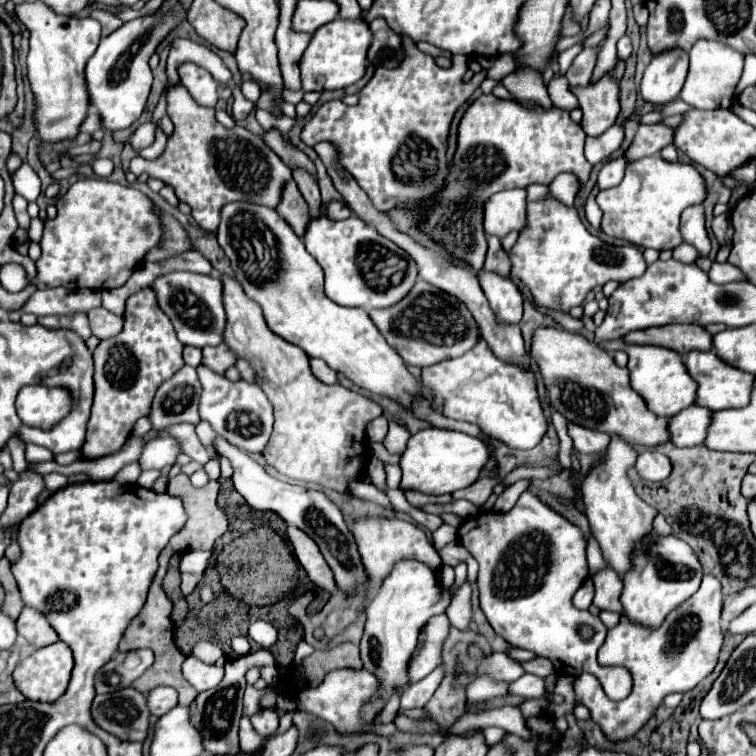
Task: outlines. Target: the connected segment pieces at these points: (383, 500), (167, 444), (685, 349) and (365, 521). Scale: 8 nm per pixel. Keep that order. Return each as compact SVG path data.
M353 481L353 485L349 485L349 491L361 499L367 499L367 501L373 501L373 503L379 503L383 507L389 507L387 503L387 495L383 491L379 491L375 485L371 483L365 483L365 481Z
M161 437L147 443L139 463L141 469L163 469L165 465L175 465L179 453L181 445L177 445L177 441L173 441L171 437Z
M663 325L663 327L649 327L641 331L633 331L625 337L625 341L637 343L637 345L659 345L673 349L677 353L689 353L689 351L711 351L713 349L713 337L711 333L701 325Z
M359 517L359 519L355 519L351 533L359 545L359 553L361 553L363 565L369 575L369 585L367 585L369 595L381 585L381 581L389 575L389 571L393 569L393 565L399 559L423 561L423 563L431 565L433 571L437 571L441 565L441 559L439 559L435 547L431 545L431 541L427 539L427 535L417 525L413 525L409 521L387 519L387 517Z

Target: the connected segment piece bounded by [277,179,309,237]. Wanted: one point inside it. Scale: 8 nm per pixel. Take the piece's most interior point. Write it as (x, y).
(293, 207)

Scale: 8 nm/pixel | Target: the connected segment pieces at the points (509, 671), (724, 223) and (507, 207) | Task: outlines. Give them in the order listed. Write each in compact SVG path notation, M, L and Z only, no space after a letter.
M491 653L489 659L483 661L481 667L479 667L479 671L475 675L471 675L471 677L479 677L483 673L489 673L493 679L503 679L507 683L513 683L525 671L523 671L521 663L515 661L515 659L511 659L509 655L505 655L505 653Z
M725 213L719 215L719 217L715 217L711 227L713 227L713 233L715 233L715 237L717 237L719 243L729 241L731 235L733 235L733 227L731 227L731 223L729 223L729 215L725 215Z
M525 189L501 191L485 203L485 233L505 237L509 231L521 231L527 223L525 217Z

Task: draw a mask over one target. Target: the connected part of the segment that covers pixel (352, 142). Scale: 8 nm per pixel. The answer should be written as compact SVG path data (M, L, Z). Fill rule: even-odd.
M399 36L405 58L397 69L377 67L373 79L361 89L359 103L355 107L349 107L343 101L329 101L321 105L311 121L305 123L301 133L301 139L309 147L321 141L335 143L339 147L341 165L351 171L351 175L369 193L373 205L379 211L393 211L395 207L411 201L425 203L443 191L449 173L447 139L453 115L473 95L473 91L480 86L487 73L486 69L482 69L470 81L464 82L467 57L453 55L453 65L449 69L441 69L435 65L433 57L419 51L408 36ZM411 135L417 135L437 151L437 173L435 177L423 181L421 187L417 183L397 183L393 173L393 159Z

